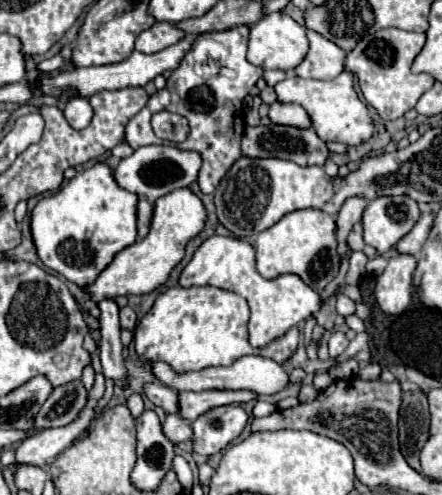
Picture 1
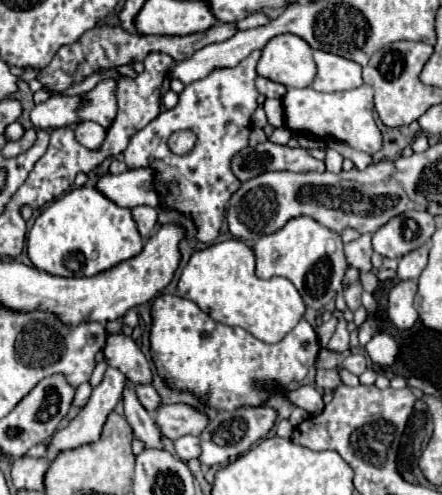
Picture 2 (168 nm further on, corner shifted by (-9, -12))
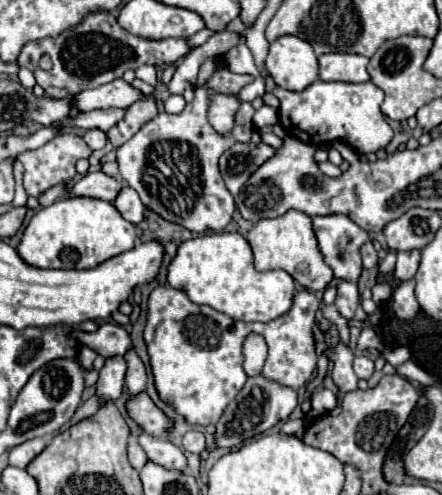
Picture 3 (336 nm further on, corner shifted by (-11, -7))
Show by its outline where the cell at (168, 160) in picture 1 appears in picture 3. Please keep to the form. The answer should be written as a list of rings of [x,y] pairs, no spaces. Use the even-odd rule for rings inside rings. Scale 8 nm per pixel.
[[[101,171],[97,173],[85,173],[75,185],[65,193],[65,197],[93,197],[93,199],[105,199],[113,201],[119,193],[121,181],[113,179]]]

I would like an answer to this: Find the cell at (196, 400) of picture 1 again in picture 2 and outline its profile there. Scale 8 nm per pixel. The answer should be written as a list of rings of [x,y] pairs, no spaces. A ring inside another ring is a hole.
[[[187,404],[161,406],[155,418],[155,424],[159,426],[161,434],[171,440],[177,440],[185,434],[199,436],[205,430],[207,422],[209,422],[209,416],[205,412]]]

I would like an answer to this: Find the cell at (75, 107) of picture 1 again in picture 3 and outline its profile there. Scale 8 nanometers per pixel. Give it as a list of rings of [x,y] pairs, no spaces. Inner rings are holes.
[[[91,129],[91,131],[85,133],[83,141],[85,141],[91,149],[103,149],[105,143],[107,143],[107,135],[105,135],[103,131],[95,131],[95,129]]]

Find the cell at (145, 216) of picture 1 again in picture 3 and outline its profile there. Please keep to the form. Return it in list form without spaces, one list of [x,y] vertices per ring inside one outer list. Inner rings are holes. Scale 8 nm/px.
[[[123,185],[123,189],[117,193],[113,205],[115,205],[117,211],[121,213],[121,217],[127,219],[129,223],[135,223],[135,225],[137,225],[137,223],[143,221],[143,211],[145,211],[145,207],[143,207],[143,203],[141,203],[141,199],[139,199],[139,195],[137,195],[135,189]]]

